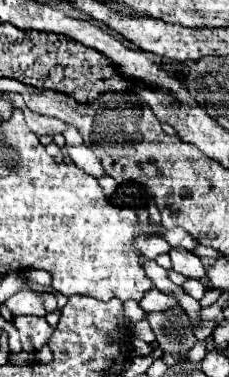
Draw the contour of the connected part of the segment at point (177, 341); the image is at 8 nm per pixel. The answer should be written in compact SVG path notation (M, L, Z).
M175 306L167 312L155 312L147 314L147 320L157 336L159 346L165 350L165 354L173 352L187 352L195 344L195 336L191 332L189 316L181 306Z

